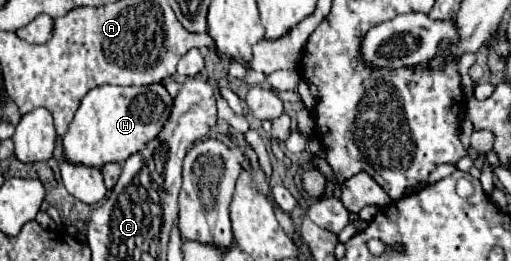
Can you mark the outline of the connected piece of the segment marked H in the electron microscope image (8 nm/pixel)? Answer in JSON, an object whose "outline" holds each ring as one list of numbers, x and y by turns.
{"outline":[[161,83,147,87,121,87,121,85,99,85,91,89,69,125,63,137,63,155,71,163,101,167,105,163,123,163,133,153,141,151,153,141,163,125,167,123,173,109,173,97]]}

